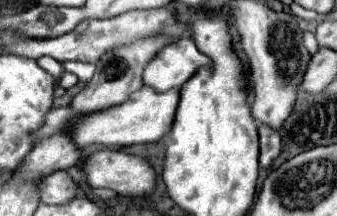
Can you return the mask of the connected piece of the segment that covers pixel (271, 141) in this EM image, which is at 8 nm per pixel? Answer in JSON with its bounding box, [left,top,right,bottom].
[259,126,281,168]

